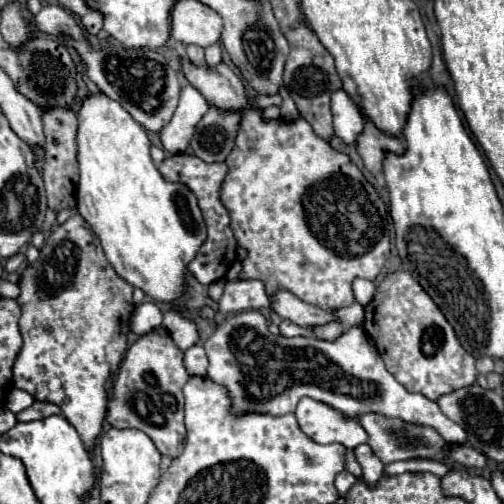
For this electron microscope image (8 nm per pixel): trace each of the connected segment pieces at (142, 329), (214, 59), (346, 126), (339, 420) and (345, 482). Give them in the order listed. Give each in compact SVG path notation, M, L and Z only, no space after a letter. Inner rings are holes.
M144 301L136 307L134 315L132 315L132 331L136 335L146 335L152 333L154 329L158 329L162 325L162 313L156 307L156 303L152 301Z
M216 43L216 45L210 45L206 49L206 65L208 67L214 67L220 63L220 57L222 57L222 47Z
M344 91L332 95L332 115L334 115L334 133L346 145L356 145L360 133L364 131L364 119Z
M310 397L300 399L296 419L300 429L318 443L342 443L348 449L354 449L356 445L368 441L366 431L362 431L358 421Z
M342 471L342 473L336 475L336 489L338 489L342 495L348 493L348 489L350 489L354 483L356 483L356 477L354 477L352 473L348 473L348 471Z

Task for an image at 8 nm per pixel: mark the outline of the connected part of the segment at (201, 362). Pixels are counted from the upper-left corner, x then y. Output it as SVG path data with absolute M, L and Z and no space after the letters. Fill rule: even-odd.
M194 345L184 353L184 367L190 375L204 375L208 367L208 359L202 345Z

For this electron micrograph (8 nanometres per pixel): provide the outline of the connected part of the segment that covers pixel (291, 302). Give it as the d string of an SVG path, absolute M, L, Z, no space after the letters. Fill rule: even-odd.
M276 289L270 295L270 309L274 313L278 313L282 319L288 319L296 325L306 325L306 327L314 327L314 325L324 325L332 319L336 319L332 313L308 305L304 301L300 301L294 293L284 291L284 289Z

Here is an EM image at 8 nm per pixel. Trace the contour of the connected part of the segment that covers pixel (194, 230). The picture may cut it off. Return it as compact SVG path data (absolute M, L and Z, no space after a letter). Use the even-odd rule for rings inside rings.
M92 95L82 103L80 109L80 125L78 125L78 163L80 163L80 181L78 181L78 213L88 221L88 225L92 227L92 231L98 235L104 253L110 261L110 265L114 267L114 271L128 281L132 287L138 287L144 291L144 295L152 297L154 301L160 303L172 303L180 297L186 295L186 273L188 273L188 263L196 257L198 249L202 247L202 243L206 241L206 225L204 219L200 217L200 207L196 201L196 195L184 185L184 183L166 183L166 179L160 175L160 171L156 169L152 157L150 157L150 139L146 135L146 131L140 127L140 123L136 123L130 113L118 103L112 101L106 95Z

